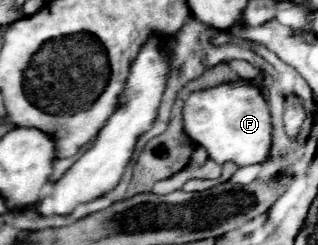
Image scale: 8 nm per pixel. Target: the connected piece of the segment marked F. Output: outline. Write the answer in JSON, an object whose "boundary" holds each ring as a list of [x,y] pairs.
{"boundary":[[[242,80],[194,92],[184,104],[184,130],[196,144],[206,148],[208,156],[218,164],[228,160],[238,166],[256,164],[268,158],[272,146],[270,106],[258,88],[252,88],[252,84]]]}

